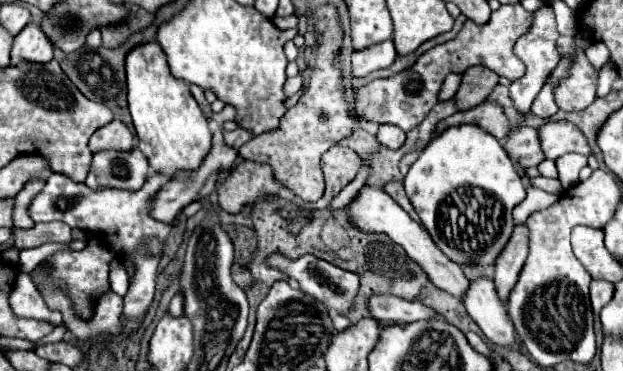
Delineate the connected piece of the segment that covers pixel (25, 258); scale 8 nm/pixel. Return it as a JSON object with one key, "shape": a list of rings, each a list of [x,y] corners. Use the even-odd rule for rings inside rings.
{"shape":[[[72,241],[70,244],[48,243],[40,247],[21,250],[19,256],[19,266],[21,272],[30,273],[40,262],[48,256],[61,249],[83,250],[87,246],[87,241]]]}

